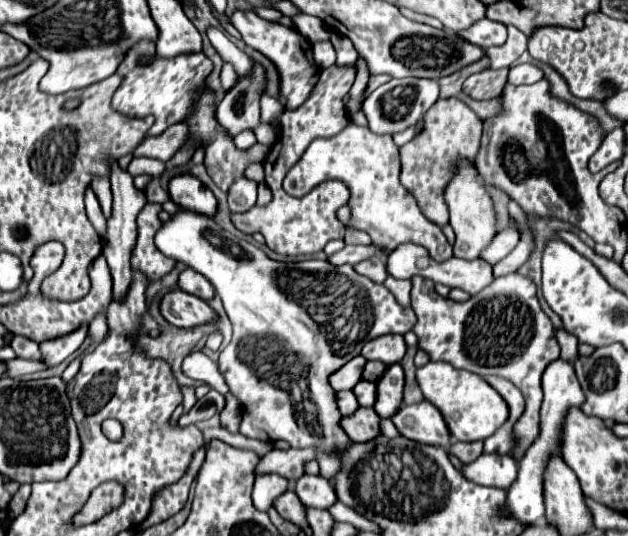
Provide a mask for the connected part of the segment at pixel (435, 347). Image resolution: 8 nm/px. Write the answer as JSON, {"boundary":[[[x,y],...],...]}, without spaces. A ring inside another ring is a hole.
{"boundary":[[[507,274],[467,302],[453,302],[451,298],[439,296],[433,282],[421,276],[413,276],[411,284],[411,306],[417,314],[413,332],[419,338],[419,348],[429,352],[431,360],[443,360],[479,376],[495,374],[513,380],[523,392],[525,410],[513,426],[511,450],[511,456],[519,462],[539,432],[539,408],[543,400],[541,376],[545,368],[559,358],[555,330],[539,306],[535,284],[521,274]]]}

